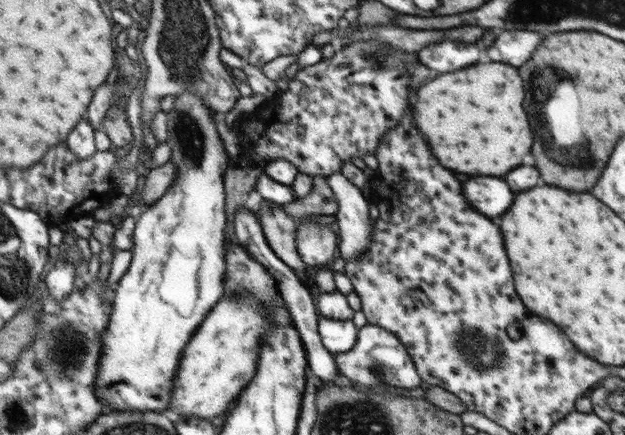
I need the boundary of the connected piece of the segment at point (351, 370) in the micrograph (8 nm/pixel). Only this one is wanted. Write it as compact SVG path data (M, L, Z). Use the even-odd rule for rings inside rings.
M365 324L359 328L357 341L352 349L334 355L338 370L343 373L343 379L357 381L359 385L365 385L369 389L382 385L389 387L401 387L401 389L415 389L422 386L423 381L415 369L415 364L407 354L403 343L391 331L383 329L375 324Z

